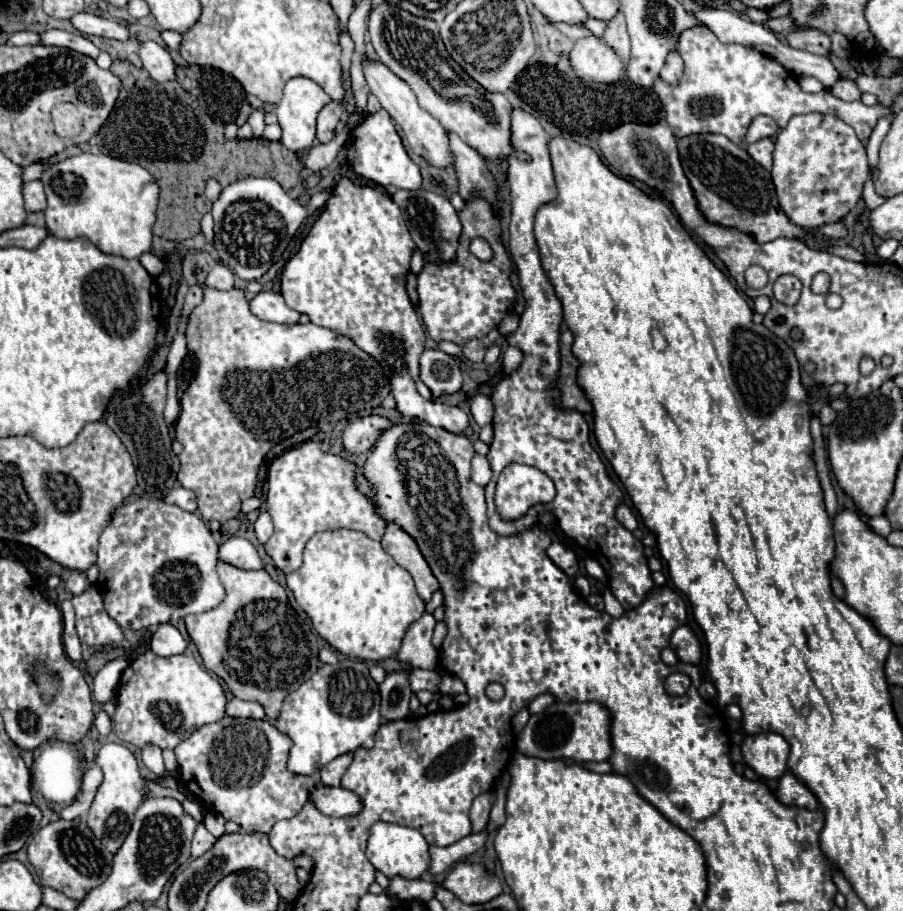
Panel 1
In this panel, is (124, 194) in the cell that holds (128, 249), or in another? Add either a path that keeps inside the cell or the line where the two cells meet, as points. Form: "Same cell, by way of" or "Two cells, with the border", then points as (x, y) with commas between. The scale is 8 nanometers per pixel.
Same cell, by way of (121, 219)

